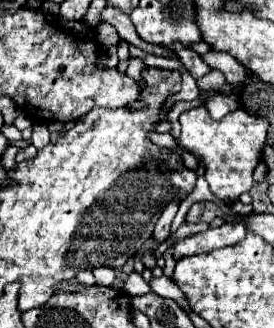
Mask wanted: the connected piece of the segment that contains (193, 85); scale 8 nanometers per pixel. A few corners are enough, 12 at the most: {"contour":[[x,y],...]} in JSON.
{"contour":[[181,66],[181,90],[170,96],[168,113],[178,100],[194,100],[199,96],[196,79]]}

